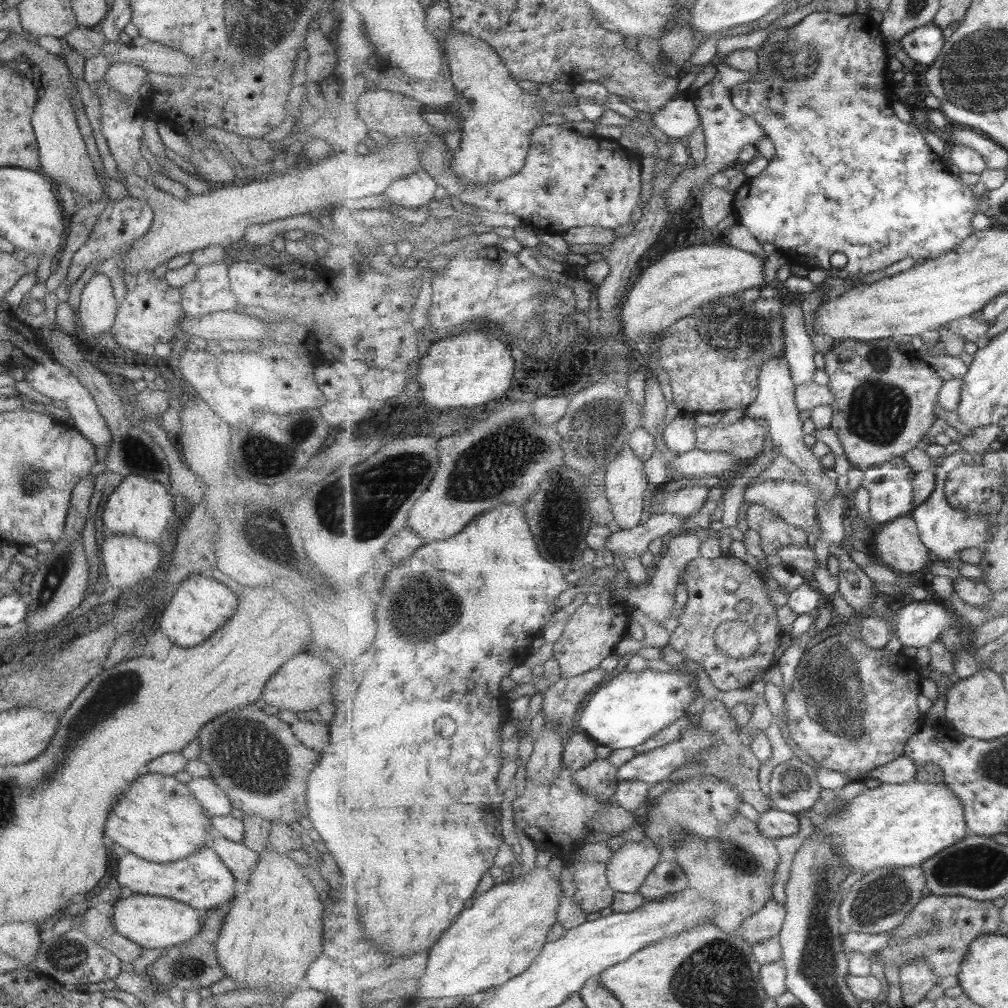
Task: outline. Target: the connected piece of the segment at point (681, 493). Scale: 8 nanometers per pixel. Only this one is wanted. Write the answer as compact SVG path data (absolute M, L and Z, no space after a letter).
M688 485L678 491L654 492L651 513L656 515L671 512L672 514L683 514L684 516L693 516L698 514L708 498L710 498L710 489L706 485Z

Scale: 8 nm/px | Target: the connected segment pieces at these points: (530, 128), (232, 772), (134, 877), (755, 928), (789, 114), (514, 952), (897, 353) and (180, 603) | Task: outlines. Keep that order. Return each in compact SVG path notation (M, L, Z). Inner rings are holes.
M454 28L447 38L447 58L453 72L452 81L457 86L459 99L449 112L454 116L464 118L464 129L460 150L454 153L452 168L463 182L471 182L477 186L496 184L508 180L524 170L527 158L534 144L533 134L540 127L544 116L543 99L536 91L524 89L501 54L487 40Z
M252 704L227 710L200 727L196 740L202 748L197 759L210 767L212 770L210 778L228 795L234 809L240 809L244 815L260 816L270 822L281 821L286 824L309 817L307 806L309 775L319 762L321 753L304 746L295 737L291 725L280 720L277 715L267 714Z
M209 846L196 852L196 854L192 854L192 856L164 864L149 863L134 854L124 854L118 862L117 871L116 878L119 884L127 886L133 893L165 896L201 910L203 913L205 910L231 902L236 896L234 893L234 886L236 886L234 876Z
M775 900L768 904L744 924L741 936L751 945L780 936L787 922L789 908Z
M824 9L815 11L792 28L775 28L757 53L760 57L760 68L756 73L758 78L739 84L735 88L735 106L763 125L768 136L772 138L777 153L772 157L770 166L762 174L749 177L746 186L736 195L734 215L737 223L749 228L761 243L773 243L777 250L783 253L798 252L798 256L804 260L803 262L810 260L810 262L806 262L806 265L810 264L807 266L810 268L809 270L821 268L834 278L854 280L873 272L883 271L894 263L910 257L917 258L920 262L939 259L940 256L947 255L976 232L972 228L972 218L976 214L986 211L986 196L981 197L980 200L976 199L973 186L966 185L960 177L956 177L944 163L942 156L930 148L922 128L914 122L906 124L892 108L890 90L893 91L893 85L889 77L891 72L888 70L891 55L888 53L888 40L884 36L878 15L860 12L843 15ZM836 252L843 252L850 256L848 264L841 269L832 266L832 256Z
M536 867L520 878L497 882L482 896L473 899L433 948L418 991L410 997L419 1003L424 999L470 996L523 975L549 943L550 932L559 924L559 910L565 896L559 878L549 867Z
M897 338L876 340L870 343L856 341L852 345L841 341L835 346L834 350L827 352L825 358L827 360L826 370L828 375L831 377L829 387L836 395L836 400L833 402L834 417L831 428L838 434L848 458L851 460L854 467L867 471L872 467L890 462L895 458L905 456L908 452L911 452L921 446L922 439L928 435L928 432L930 432L930 430L932 430L932 426L934 426L934 422L938 420L940 413L940 392L942 392L942 388L944 388L944 384L946 384L946 380L942 380L942 378L938 376L938 372L930 366L930 364L926 364L926 362L918 359L914 354L901 352Z
M194 573L187 577L176 590L166 606L159 629L174 645L190 648L204 642L218 630L233 614L237 607L237 596L224 584L206 573Z

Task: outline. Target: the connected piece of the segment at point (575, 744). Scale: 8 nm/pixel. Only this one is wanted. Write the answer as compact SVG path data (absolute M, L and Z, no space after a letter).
M586 732L578 733L569 739L565 748L565 764L575 772L595 763L606 753L600 744Z

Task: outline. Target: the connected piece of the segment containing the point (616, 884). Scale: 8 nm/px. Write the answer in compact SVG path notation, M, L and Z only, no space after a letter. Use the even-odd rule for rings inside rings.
M644 838L641 842L627 842L616 852L608 862L608 876L611 887L621 892L638 892L640 887L648 880L648 876L654 871L662 860L662 849L652 838Z

